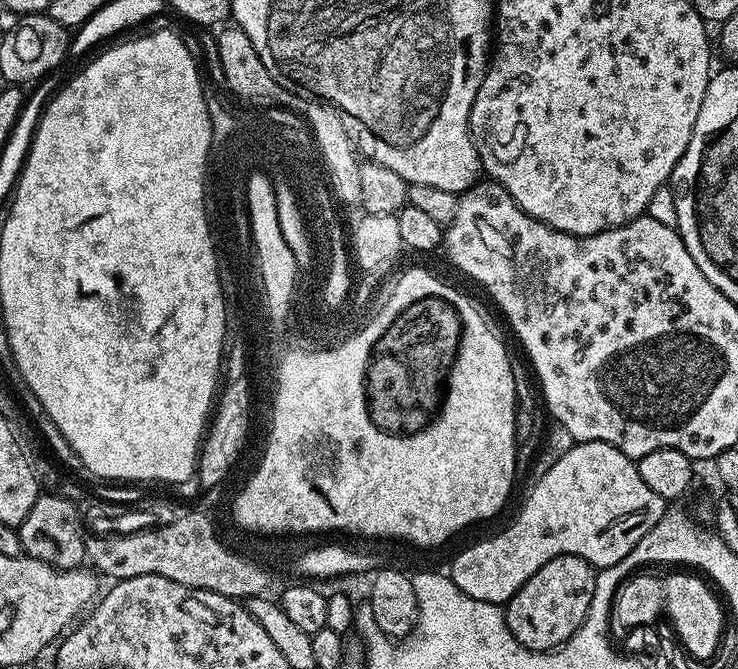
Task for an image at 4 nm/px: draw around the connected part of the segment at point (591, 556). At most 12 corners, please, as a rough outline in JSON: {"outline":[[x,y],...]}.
{"outline":[[573,443],[505,532],[457,554],[507,605],[556,556],[597,570],[662,516],[636,460]]}

